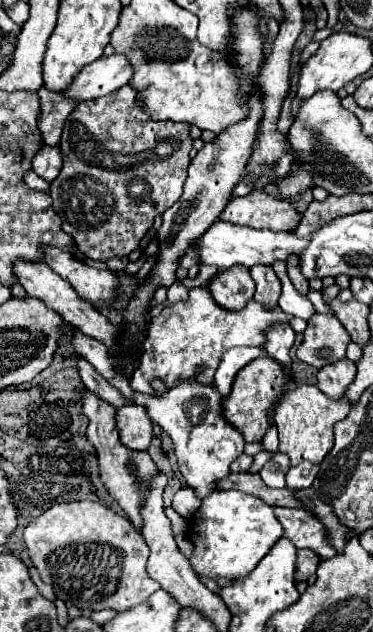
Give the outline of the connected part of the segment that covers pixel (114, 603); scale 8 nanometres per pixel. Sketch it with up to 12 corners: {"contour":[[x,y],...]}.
{"contour":[[99,502],[57,504],[23,540],[41,580],[83,612],[161,588],[149,548]]}

